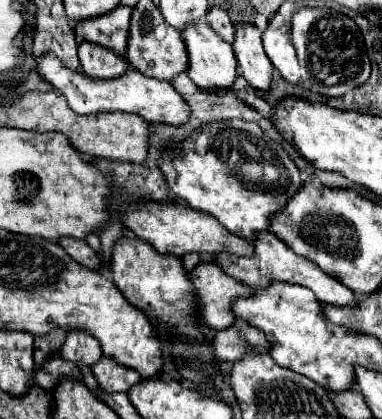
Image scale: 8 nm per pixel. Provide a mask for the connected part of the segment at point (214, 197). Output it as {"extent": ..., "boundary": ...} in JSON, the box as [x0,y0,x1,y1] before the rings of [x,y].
{"extent":[160,119,304,241],"boundary":[[[240,119],[202,127],[188,137],[180,151],[164,153],[160,169],[178,199],[184,199],[196,211],[214,215],[228,231],[252,241],[260,231],[270,229],[270,217],[280,213],[304,185],[286,149],[272,141],[258,123]]]}

